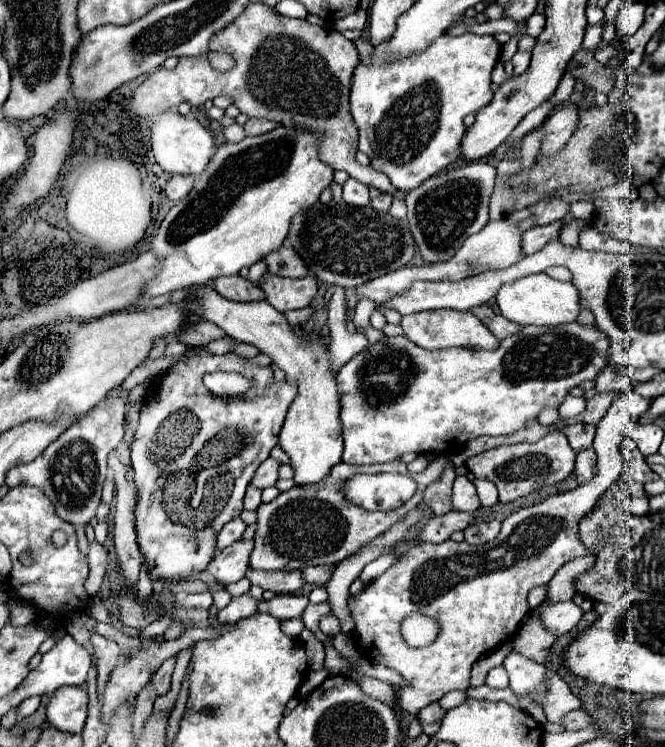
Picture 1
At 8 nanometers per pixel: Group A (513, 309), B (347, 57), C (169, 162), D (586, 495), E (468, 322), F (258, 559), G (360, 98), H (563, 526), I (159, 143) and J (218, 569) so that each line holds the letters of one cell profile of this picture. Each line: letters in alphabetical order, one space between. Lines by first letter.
A
B
C I
D H
E
F
G
J

